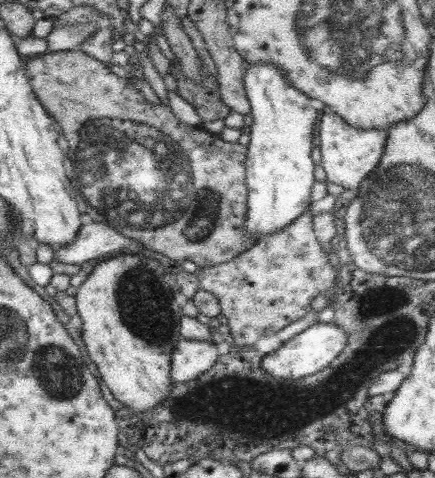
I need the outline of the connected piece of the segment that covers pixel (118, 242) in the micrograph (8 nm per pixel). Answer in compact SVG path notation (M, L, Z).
M92 221L80 226L74 242L57 249L55 259L65 264L90 266L116 254L140 253L139 248L143 247L142 242L113 230L112 226Z

